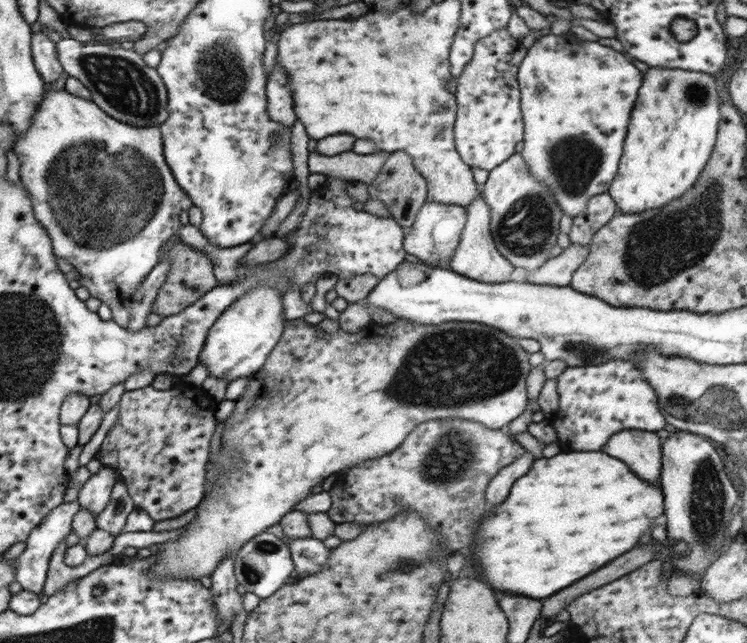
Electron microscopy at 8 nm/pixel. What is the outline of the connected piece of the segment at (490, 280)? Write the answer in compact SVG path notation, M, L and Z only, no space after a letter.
M482 186L478 190L476 201L472 202L467 208L467 220L464 224L464 230L460 236L460 244L452 256L448 266L458 274L466 278L472 278L478 282L488 284L500 284L508 282L510 274L514 272L515 266L506 260L499 250L496 250L496 244L490 232L490 212L489 207L483 200L484 194Z

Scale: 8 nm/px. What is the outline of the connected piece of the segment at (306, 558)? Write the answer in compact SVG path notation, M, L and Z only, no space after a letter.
M312 536L290 539L289 550L298 573L298 579L307 578L324 569L328 563L331 549L324 542Z

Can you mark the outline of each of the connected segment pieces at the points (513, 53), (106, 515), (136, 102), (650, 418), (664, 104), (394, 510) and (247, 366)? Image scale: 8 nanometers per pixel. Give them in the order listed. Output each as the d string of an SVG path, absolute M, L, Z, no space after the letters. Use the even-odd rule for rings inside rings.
M506 28L496 30L476 42L472 60L464 68L461 78L456 80L457 116L453 138L460 158L469 167L494 170L516 152L516 145L523 140L517 72L526 52L522 41L512 37Z
M122 480L115 482L110 500L106 508L95 517L97 528L110 532L112 536L120 536L124 533L124 524L128 515L136 508L129 495L126 484Z
M67 35L55 44L63 70L82 82L92 94L92 101L111 118L144 128L161 127L168 119L164 82L154 68L146 66L135 48L126 50L108 41L87 44Z
M610 360L588 365L570 366L556 378L558 410L550 417L557 440L572 450L600 450L608 438L626 429L657 432L666 428L656 389L642 377L634 362Z
M644 68L642 87L632 110L618 170L609 194L623 214L637 214L670 205L694 186L716 147L721 113L720 91L724 90L717 75L690 70Z
M476 421L422 422L396 450L342 472L329 490L332 502L327 514L336 525L343 522L368 525L388 520L402 510L416 510L422 520L444 538L448 551L460 551L458 548L464 548L474 540L476 524L486 510L484 490L490 478L522 456L524 451L506 430L494 430ZM452 445L454 450L468 451L466 462L450 460ZM440 446L446 448L438 454ZM440 462L448 470L442 476L432 472Z
M260 284L239 298L212 325L199 363L208 368L209 376L216 376L228 383L238 378L249 378L262 368L276 347L284 332L285 321L283 296L272 286Z

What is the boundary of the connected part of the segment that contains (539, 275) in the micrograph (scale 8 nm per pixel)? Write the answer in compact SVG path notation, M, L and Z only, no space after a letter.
M571 243L570 248L564 248L560 255L529 271L525 281L539 285L552 284L555 287L570 286L574 271L588 257L588 251L590 251L588 245Z

